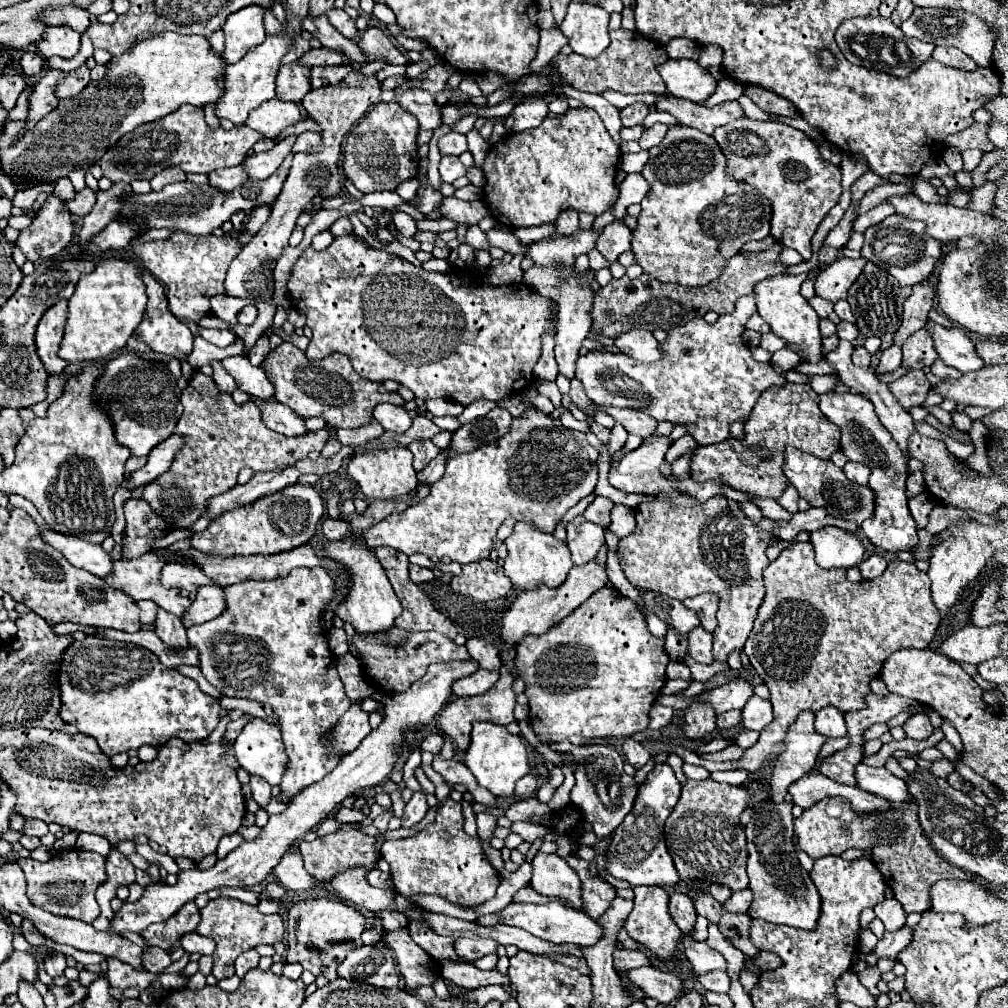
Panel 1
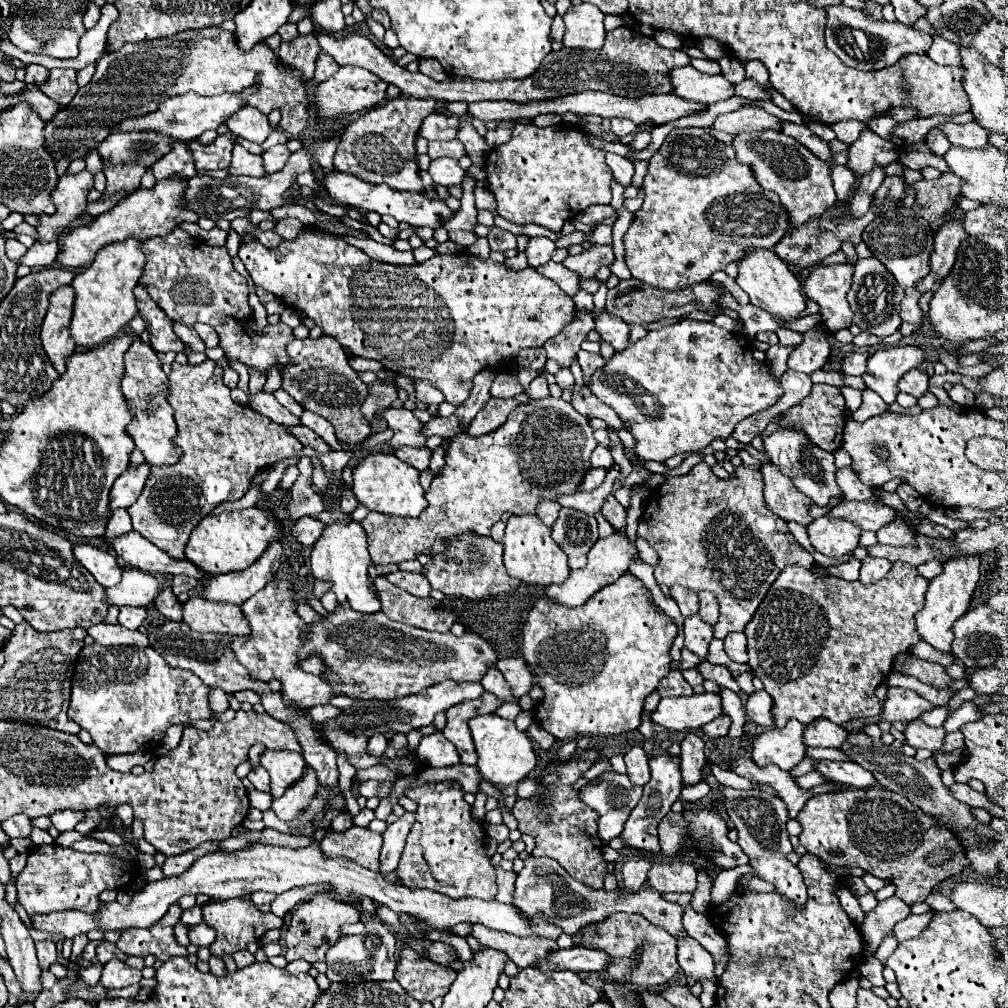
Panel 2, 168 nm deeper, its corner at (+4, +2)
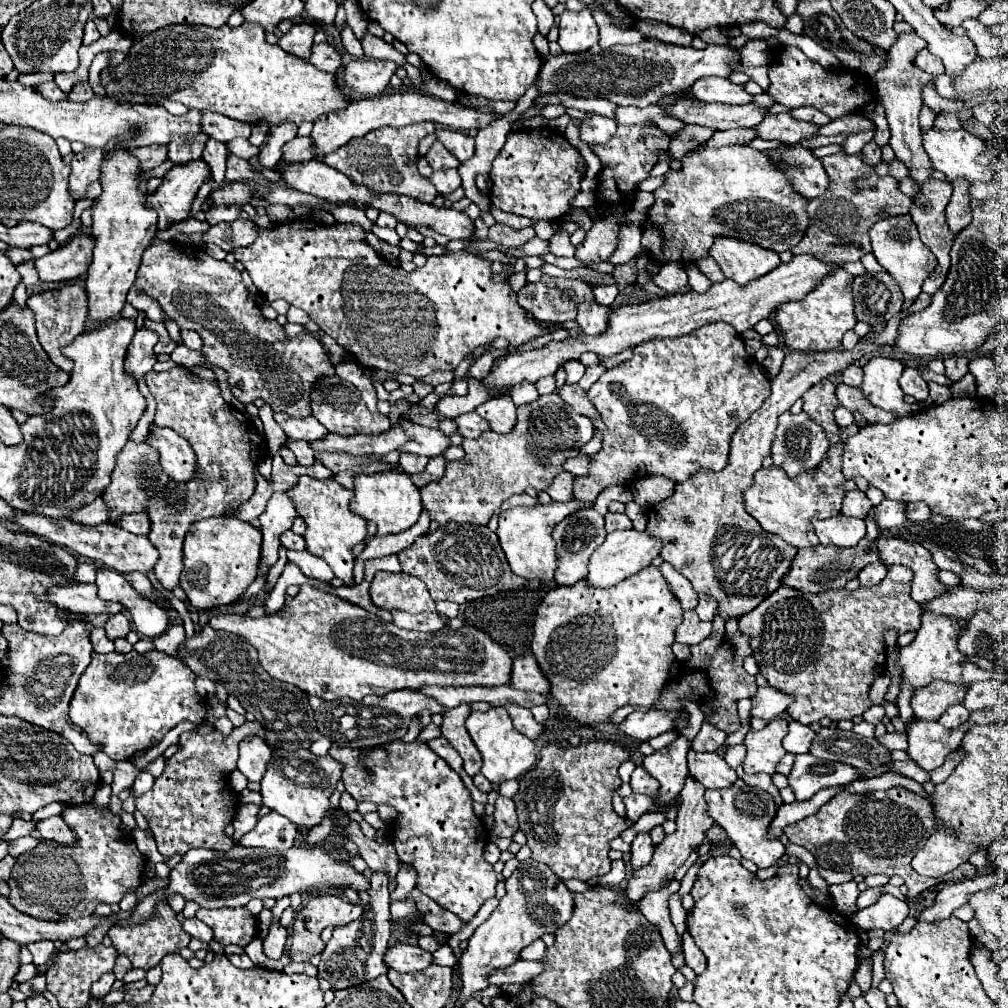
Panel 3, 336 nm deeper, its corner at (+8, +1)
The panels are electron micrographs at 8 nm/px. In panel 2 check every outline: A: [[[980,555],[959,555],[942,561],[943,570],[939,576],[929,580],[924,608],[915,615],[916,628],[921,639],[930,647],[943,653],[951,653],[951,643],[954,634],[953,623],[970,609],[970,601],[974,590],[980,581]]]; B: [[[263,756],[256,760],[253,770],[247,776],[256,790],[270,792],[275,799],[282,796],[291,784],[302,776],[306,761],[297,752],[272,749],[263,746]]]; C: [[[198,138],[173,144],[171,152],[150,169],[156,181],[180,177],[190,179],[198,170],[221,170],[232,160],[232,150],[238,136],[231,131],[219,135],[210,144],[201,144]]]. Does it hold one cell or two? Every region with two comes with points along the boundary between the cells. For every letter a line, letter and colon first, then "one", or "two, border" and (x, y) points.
A: one
B: two, border (256, 763), (267, 772), (270, 791)
C: two, border (186, 143), (186, 148), (197, 170)

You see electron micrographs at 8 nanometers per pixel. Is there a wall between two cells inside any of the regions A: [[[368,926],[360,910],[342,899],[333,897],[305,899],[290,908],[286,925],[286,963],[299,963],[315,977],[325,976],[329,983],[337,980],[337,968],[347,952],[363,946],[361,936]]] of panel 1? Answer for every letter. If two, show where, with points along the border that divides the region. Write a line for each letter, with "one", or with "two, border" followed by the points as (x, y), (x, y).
A: one

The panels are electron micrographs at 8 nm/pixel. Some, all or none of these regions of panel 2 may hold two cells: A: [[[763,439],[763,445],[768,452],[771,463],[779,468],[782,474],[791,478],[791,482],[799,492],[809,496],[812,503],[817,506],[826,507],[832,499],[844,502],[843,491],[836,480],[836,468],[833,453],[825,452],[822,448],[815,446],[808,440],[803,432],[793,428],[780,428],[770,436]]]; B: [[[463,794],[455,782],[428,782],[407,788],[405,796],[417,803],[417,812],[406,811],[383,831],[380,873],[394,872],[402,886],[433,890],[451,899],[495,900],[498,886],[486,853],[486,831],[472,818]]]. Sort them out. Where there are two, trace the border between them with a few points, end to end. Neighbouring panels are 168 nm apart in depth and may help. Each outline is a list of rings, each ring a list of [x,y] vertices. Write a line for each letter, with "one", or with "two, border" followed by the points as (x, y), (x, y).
A: one
B: two, border (416, 813), (405, 842), (394, 871)

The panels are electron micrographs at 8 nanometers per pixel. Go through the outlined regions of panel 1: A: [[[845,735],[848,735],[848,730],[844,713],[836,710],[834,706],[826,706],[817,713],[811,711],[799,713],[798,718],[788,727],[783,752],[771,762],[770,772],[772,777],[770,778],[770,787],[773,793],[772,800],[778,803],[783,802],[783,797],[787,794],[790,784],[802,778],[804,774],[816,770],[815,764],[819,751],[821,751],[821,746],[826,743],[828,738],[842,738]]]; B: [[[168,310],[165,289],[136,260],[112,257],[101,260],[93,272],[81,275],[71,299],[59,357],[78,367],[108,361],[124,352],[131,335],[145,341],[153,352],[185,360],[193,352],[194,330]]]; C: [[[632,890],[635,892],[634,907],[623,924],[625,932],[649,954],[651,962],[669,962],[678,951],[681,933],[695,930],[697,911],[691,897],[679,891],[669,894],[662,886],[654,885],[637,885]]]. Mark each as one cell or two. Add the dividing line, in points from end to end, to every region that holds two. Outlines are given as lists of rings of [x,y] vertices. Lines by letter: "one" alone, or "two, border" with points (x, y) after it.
A: two, border (815, 713), (814, 730), (827, 738)
B: two, border (145, 270), (141, 274), (141, 279), (147, 300), (134, 334)
C: two, border (670, 894), (667, 899), (668, 914), (682, 932)

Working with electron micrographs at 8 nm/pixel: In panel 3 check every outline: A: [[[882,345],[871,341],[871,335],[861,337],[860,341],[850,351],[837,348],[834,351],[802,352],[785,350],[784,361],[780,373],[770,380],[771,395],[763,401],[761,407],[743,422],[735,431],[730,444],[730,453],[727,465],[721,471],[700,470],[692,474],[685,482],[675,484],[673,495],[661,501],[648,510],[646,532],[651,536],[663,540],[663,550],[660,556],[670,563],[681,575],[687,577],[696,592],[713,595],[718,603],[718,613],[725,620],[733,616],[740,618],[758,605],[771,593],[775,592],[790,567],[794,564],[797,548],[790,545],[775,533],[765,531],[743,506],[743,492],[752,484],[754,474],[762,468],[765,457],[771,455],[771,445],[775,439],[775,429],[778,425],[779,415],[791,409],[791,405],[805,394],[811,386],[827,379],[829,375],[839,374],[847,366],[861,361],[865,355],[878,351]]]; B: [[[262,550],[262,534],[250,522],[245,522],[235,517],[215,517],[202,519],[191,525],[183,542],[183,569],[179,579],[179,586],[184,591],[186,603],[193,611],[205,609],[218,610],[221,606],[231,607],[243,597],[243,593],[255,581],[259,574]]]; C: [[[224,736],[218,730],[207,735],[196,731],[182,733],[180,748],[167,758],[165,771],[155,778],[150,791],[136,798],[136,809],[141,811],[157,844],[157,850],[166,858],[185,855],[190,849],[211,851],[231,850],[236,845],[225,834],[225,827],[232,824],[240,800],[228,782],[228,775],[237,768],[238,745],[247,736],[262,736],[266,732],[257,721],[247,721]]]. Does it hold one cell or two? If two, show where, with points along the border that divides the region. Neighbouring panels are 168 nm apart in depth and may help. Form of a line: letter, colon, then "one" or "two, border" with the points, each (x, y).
A: one
B: one
C: one

